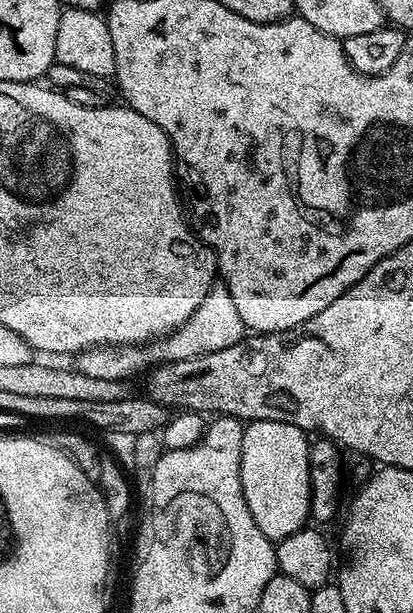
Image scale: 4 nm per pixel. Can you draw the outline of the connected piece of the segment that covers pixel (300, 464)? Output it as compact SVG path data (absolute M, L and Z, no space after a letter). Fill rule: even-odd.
M249 422L242 436L242 492L254 516L254 524L262 528L262 536L278 543L286 536L305 529L310 522L309 435L302 428L285 422Z

